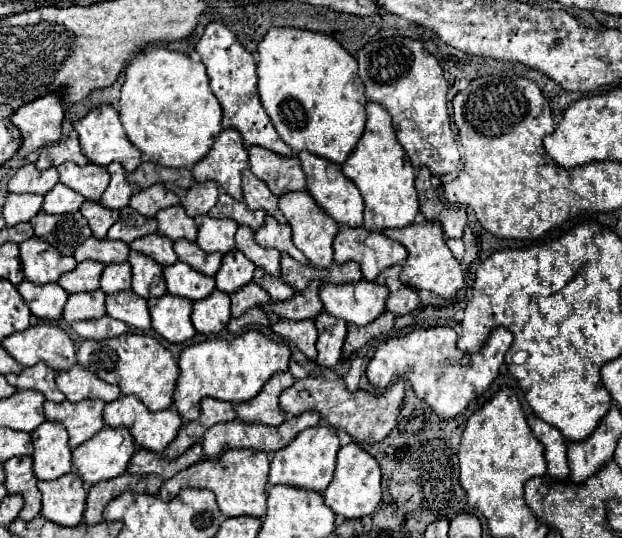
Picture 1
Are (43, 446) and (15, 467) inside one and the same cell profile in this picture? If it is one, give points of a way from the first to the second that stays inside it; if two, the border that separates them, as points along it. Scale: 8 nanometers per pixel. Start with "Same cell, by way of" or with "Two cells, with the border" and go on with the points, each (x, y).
Two cells, with the border (31, 456), (34, 476), (36, 476), (36, 478), (39, 481)

